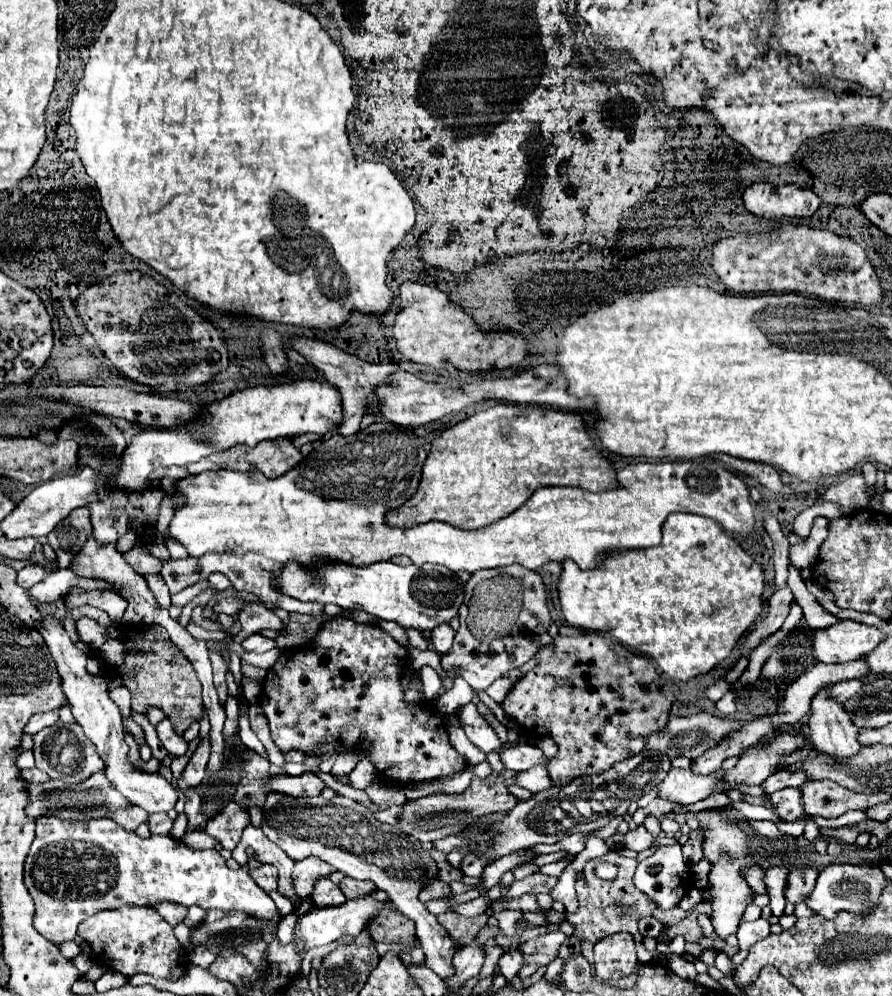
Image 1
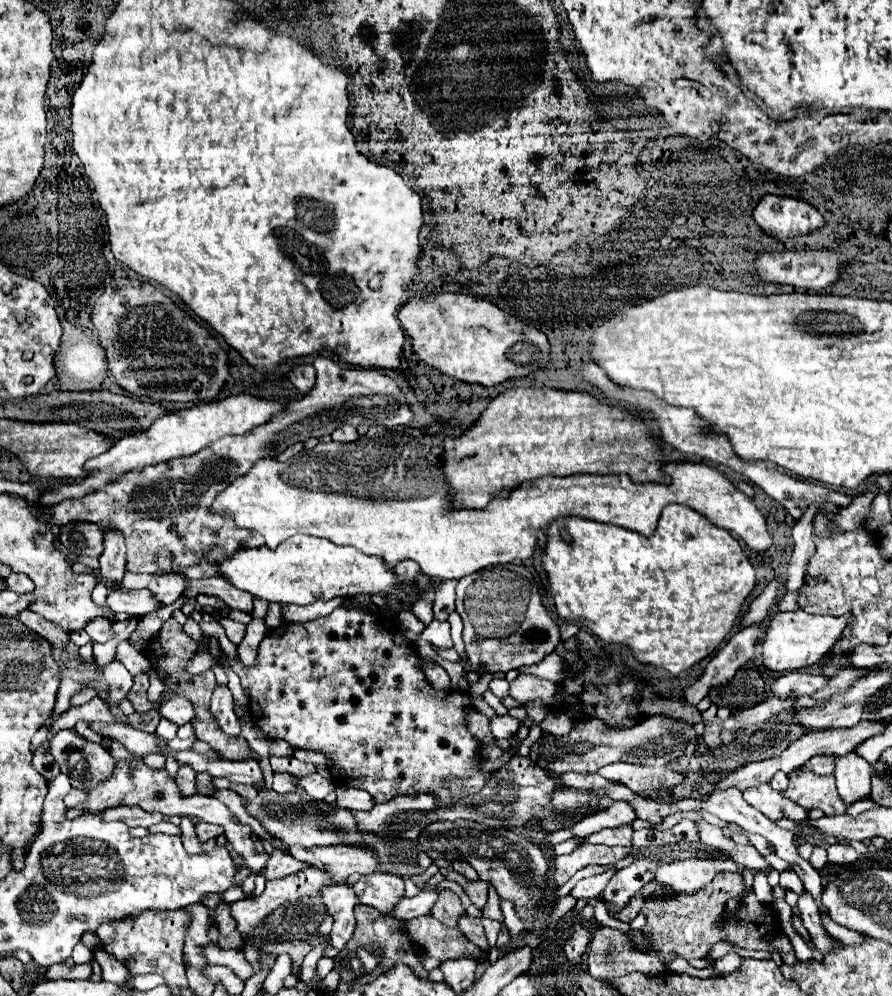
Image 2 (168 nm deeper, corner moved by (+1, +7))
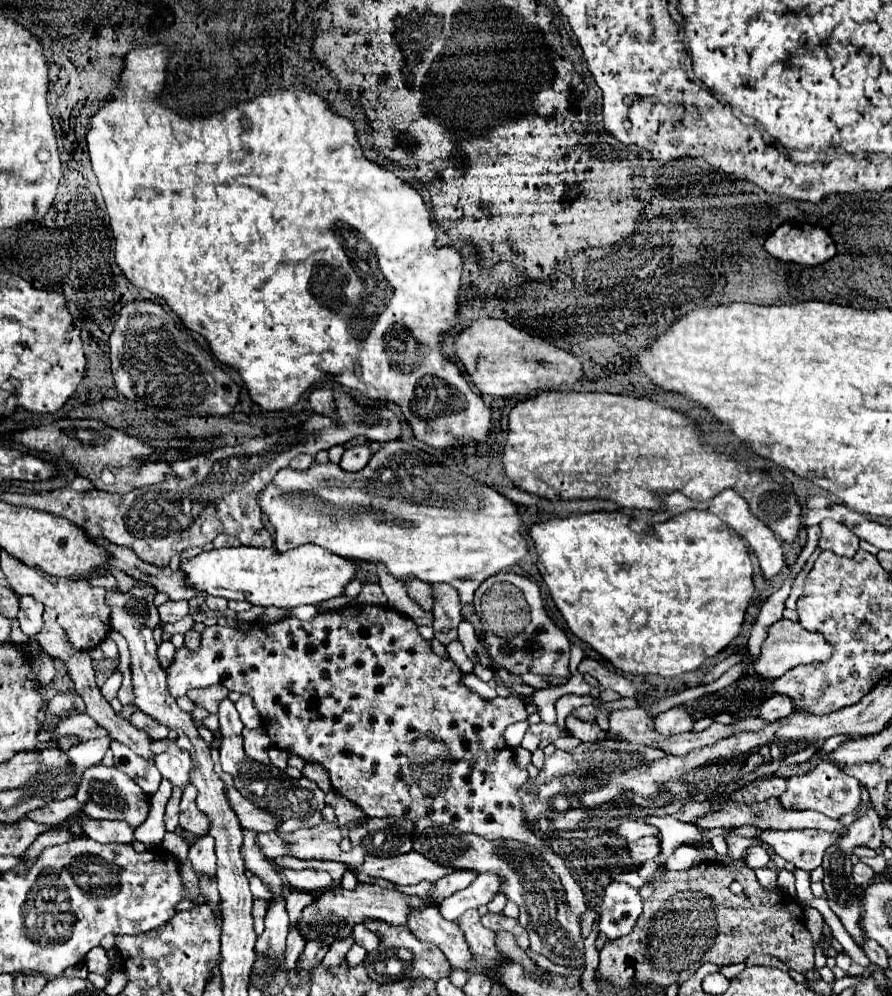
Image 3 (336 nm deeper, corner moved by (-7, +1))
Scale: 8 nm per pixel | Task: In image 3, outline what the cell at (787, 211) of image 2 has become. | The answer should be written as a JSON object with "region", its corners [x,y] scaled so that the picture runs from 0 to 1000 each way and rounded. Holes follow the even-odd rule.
{"region":[[[877,225],[859,239],[857,249],[872,261],[904,267],[919,265],[937,255],[933,237],[926,233],[926,229],[913,225]]]}

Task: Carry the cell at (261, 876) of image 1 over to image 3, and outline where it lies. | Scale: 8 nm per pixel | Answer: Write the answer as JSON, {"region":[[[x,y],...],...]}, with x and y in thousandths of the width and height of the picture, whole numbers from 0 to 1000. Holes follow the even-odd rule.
{"region":[[[316,871],[316,878],[318,878],[321,886],[325,888],[325,892],[334,892],[334,894],[341,894],[341,896],[357,896],[357,894],[372,890],[372,882],[363,873]]]}

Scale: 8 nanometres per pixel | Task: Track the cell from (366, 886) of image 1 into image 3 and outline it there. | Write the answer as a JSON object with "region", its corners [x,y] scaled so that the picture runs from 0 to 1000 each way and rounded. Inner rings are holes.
{"region":[[[473,910],[473,914],[464,914],[455,926],[455,932],[469,944],[489,948],[500,958],[507,972],[522,974],[527,970],[529,956],[520,944],[520,938],[509,926],[498,924],[489,910]]]}

